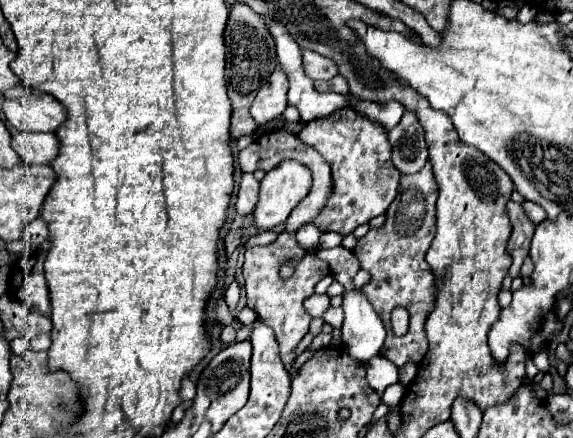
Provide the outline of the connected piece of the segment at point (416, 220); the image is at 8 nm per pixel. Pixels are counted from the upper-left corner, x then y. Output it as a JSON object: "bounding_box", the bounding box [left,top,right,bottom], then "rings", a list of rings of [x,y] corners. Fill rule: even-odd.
{"bounding_box":[354,162,438,368],"rings":[[[430,162],[424,164],[424,168],[412,176],[402,174],[398,194],[390,204],[390,208],[386,210],[384,226],[370,228],[370,232],[364,238],[360,238],[354,248],[354,254],[358,256],[362,270],[372,274],[372,280],[362,288],[362,292],[368,300],[372,300],[372,306],[388,332],[380,354],[392,360],[398,368],[402,368],[408,362],[418,364],[428,350],[424,324],[428,312],[434,308],[436,284],[434,284],[432,268],[428,266],[424,256],[436,232],[436,198],[438,198],[438,188]],[[396,306],[402,306],[410,312],[410,330],[404,336],[392,334],[390,312]]]}

